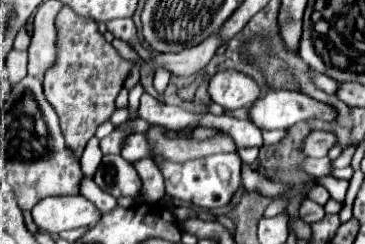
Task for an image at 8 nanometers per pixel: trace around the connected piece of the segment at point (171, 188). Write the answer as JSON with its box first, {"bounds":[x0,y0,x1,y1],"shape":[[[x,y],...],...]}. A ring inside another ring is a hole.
{"bounds":[162,152,240,208],"shape":[[[236,152],[212,154],[208,158],[184,162],[180,166],[164,166],[162,176],[166,182],[166,194],[174,200],[182,200],[204,208],[224,206],[232,200],[234,192],[240,186],[240,156]]]}

